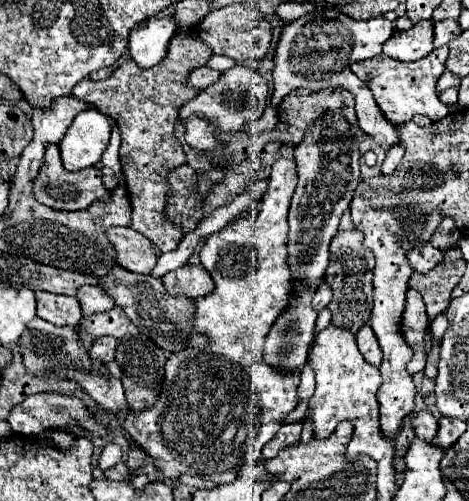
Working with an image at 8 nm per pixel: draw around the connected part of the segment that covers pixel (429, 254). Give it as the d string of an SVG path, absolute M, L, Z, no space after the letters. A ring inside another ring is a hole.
M431 243L417 245L417 247L413 247L413 249L407 253L407 261L409 261L411 267L413 267L415 271L419 271L419 273L427 273L427 271L433 269L441 259L443 259L441 249L435 249Z

